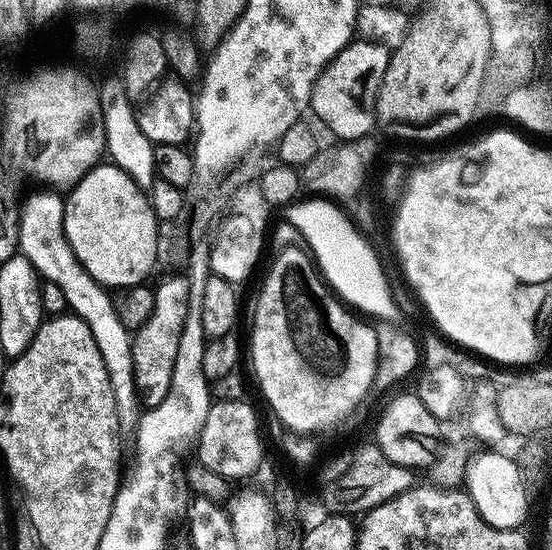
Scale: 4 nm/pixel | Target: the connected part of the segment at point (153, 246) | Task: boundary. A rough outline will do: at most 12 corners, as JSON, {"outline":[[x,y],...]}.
{"outline":[[129,173],[70,188],[64,231],[107,289],[140,286],[160,220]]}

